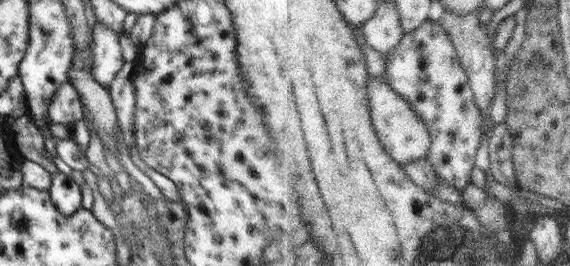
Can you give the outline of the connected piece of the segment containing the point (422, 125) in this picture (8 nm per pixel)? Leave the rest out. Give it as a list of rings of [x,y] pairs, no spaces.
[[[372,76],[369,89],[370,111],[372,111],[374,125],[390,154],[402,165],[420,158],[429,158],[433,135],[430,133],[428,123],[416,111],[413,103],[410,103],[405,95],[398,93],[388,79],[382,80],[378,76]]]

